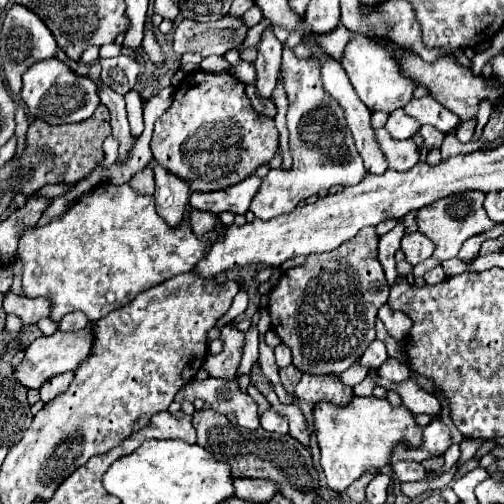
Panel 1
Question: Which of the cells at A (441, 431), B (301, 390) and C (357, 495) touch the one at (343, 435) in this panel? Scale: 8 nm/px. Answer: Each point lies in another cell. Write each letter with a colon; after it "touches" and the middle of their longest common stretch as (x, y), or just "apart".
A: touches (423, 437)
B: touches (335, 404)
C: touches (360, 478)

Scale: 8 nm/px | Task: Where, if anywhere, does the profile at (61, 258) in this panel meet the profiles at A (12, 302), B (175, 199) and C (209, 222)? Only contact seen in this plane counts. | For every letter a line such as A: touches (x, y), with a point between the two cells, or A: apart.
A: touches (42, 298)
B: touches (162, 217)
C: touches (194, 231)

